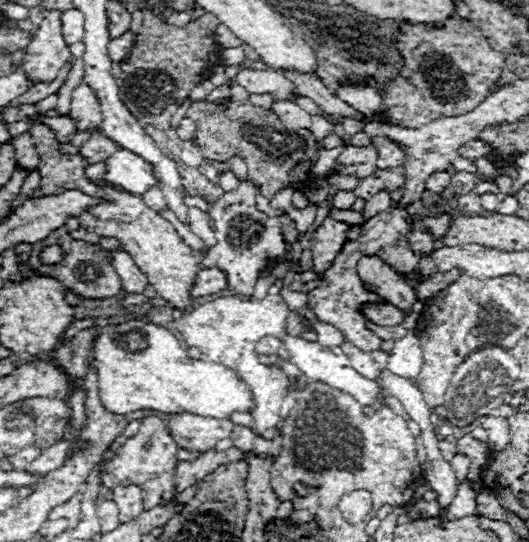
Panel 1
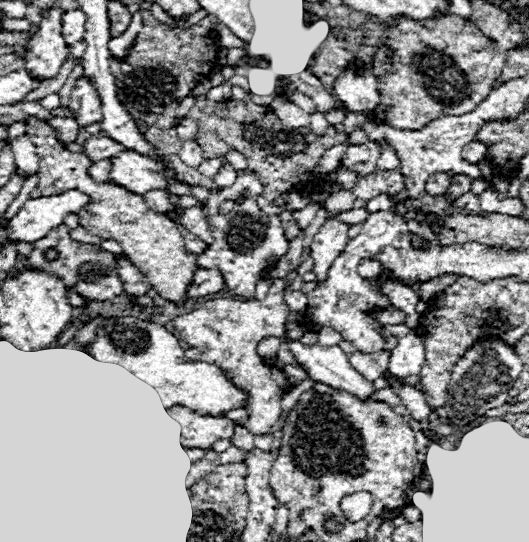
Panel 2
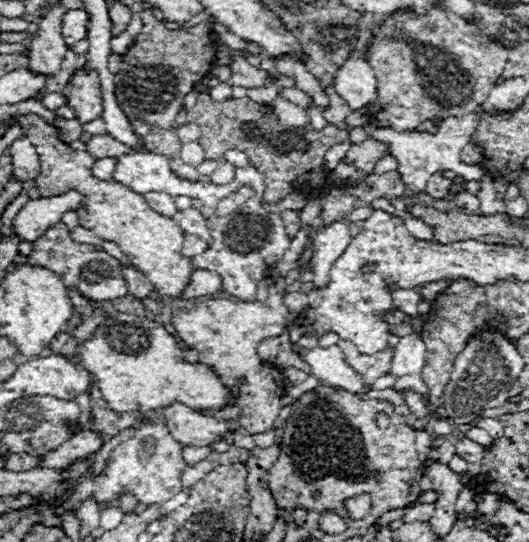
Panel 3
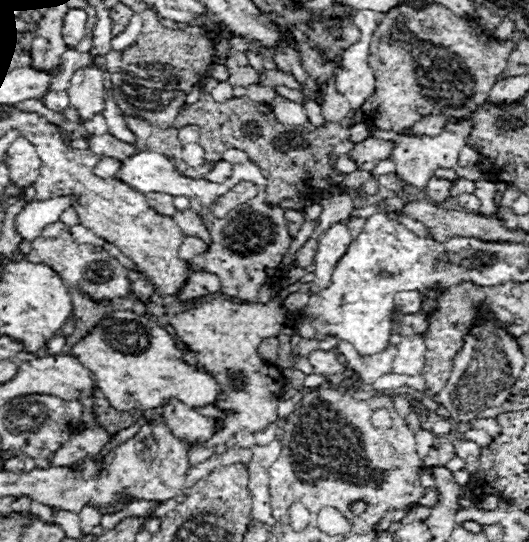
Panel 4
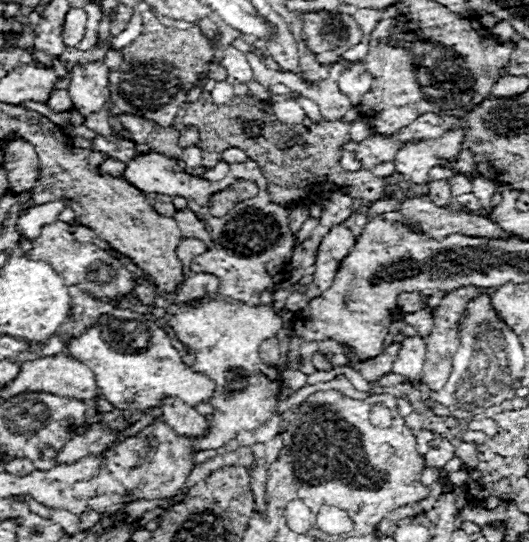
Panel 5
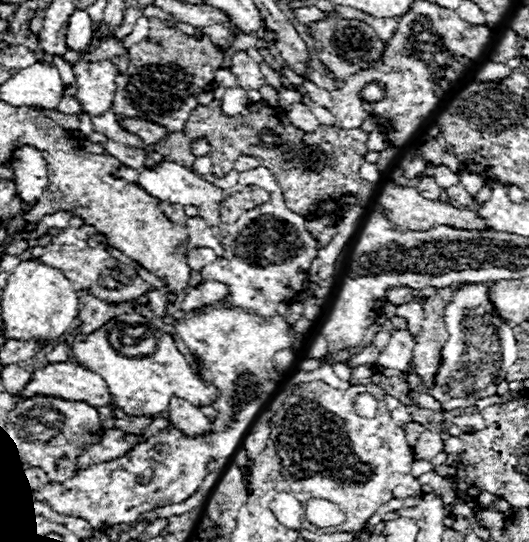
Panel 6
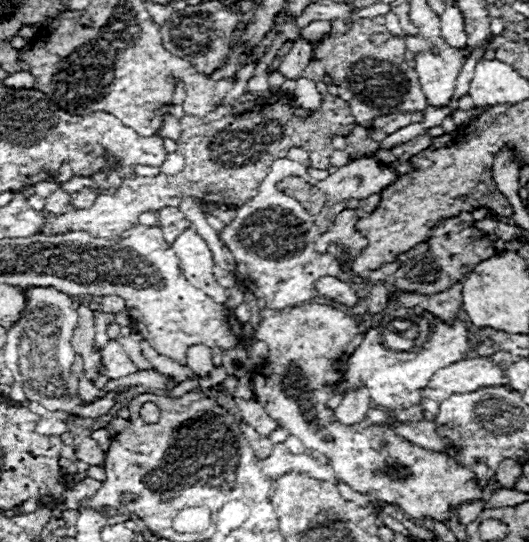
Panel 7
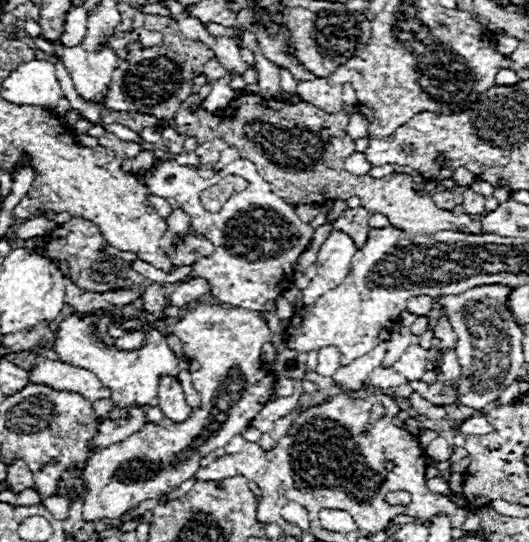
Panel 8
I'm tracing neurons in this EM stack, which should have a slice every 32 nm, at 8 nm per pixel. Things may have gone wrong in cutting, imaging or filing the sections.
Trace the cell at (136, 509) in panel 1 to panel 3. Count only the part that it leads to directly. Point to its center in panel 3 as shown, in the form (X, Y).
(127, 502)

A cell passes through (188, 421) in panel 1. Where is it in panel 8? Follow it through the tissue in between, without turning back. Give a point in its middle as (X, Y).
(171, 398)

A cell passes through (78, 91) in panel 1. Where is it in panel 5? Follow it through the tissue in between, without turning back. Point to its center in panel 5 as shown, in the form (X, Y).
(89, 87)

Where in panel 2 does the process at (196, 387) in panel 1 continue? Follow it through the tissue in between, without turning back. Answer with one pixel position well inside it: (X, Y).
(158, 378)

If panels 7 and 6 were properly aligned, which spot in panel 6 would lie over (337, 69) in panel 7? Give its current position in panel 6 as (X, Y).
(201, 75)

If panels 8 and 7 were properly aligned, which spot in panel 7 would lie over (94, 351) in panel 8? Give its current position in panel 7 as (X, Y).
(434, 351)

